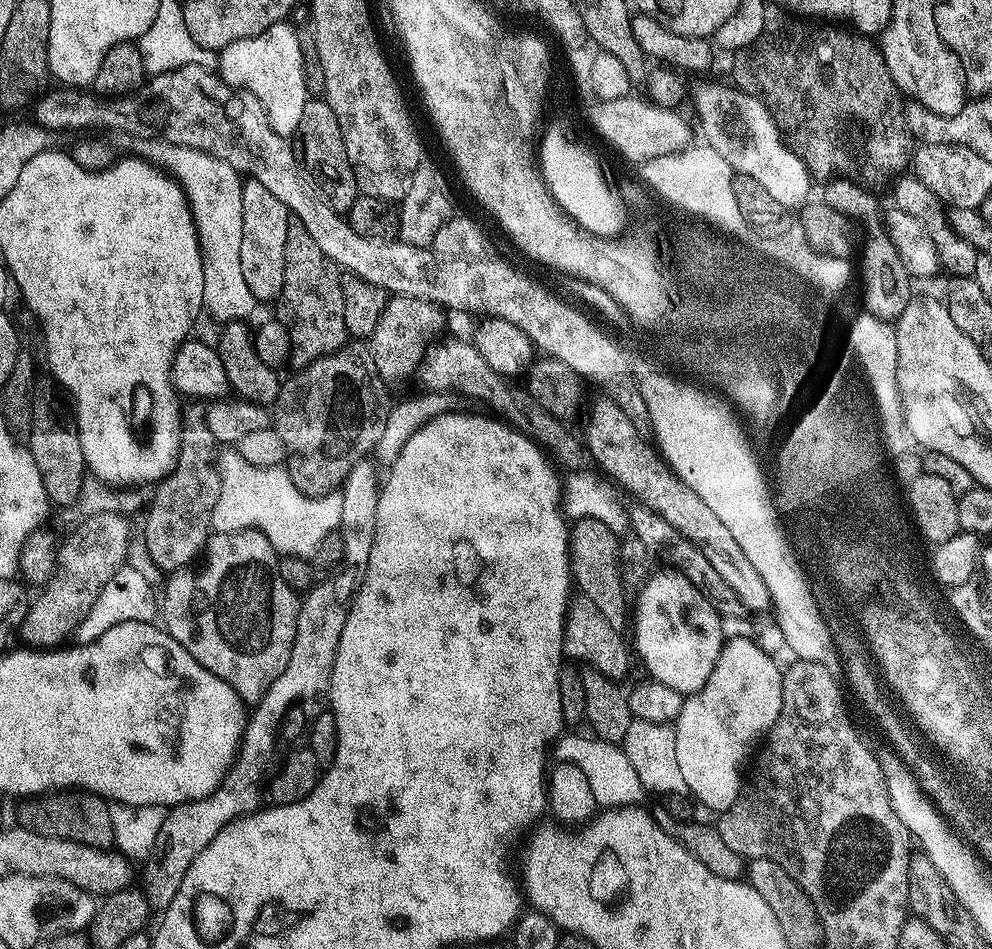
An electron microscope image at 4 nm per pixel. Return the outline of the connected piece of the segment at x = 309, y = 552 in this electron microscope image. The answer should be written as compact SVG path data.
M239 451L223 457L220 481L222 490L218 506L212 511L212 526L217 533L241 532L247 528L259 531L274 546L281 557L315 557L327 536L339 529L342 518L342 498L339 491L328 496L307 496L294 486L287 467L259 468L250 466Z

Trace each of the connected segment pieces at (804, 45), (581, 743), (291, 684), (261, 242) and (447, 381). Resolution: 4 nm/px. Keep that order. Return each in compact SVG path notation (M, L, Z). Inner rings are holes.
M769 3L762 34L749 48L735 53L734 60L736 62L732 66L732 76L736 79L734 81L735 87L739 91L748 92L750 95L758 97L767 106L770 114L776 120L776 125L790 141L792 147L803 157L804 164L807 165L813 177L820 178L820 176L824 176L823 178L832 178L838 175L839 177L859 182L864 177L864 168L860 168L860 164L864 164L864 156L860 156L860 152L864 152L864 144L872 144L872 148L876 148L876 144L880 144L880 148L884 148L884 152L892 152L892 148L900 148L900 156L892 156L892 160L896 160L896 164L903 170L907 169L910 164L910 157L914 152L914 141L908 132L908 128L900 124L900 115L904 113L906 100L900 91L900 87L894 82L894 78L890 74L890 66L886 66L886 58L880 52L879 47L869 37L857 34L855 31L847 30L848 32L843 32L840 29L843 27L840 26L815 28L812 24L815 23L805 22L803 19L789 14L780 7L779 3Z
M561 735L554 745L554 756L557 761L568 761L578 766L586 779L590 782L591 793L594 794L594 802L604 810L610 808L631 808L639 805L643 796L646 796L645 788L638 780L638 773L631 766L629 758L624 753L620 744L611 744L605 740L596 739L595 735L568 736Z
M364 542L360 549L349 547L339 571L329 576L327 580L317 583L303 597L296 623L296 637L290 654L290 662L286 666L286 670L282 670L282 674L278 674L274 686L270 686L270 690L266 690L266 694L262 694L260 701L251 709L244 726L244 737L240 740L240 749L237 750L236 758L232 761L228 773L222 778L218 790L214 790L214 794L201 800L168 808L168 817L162 822L162 830L158 830L158 842L156 843L158 851L146 864L148 867L146 891L153 909L163 910L170 902L174 902L174 894L178 894L178 886L182 886L182 878L186 878L186 870L190 870L190 862L194 862L194 858L198 858L198 854L202 854L202 850L206 850L206 846L210 846L210 842L214 842L214 834L218 834L218 830L234 823L241 816L249 816L251 812L257 811L261 807L260 791L263 788L265 791L266 781L269 779L268 767L271 766L272 755L276 752L276 731L279 730L284 715L291 710L292 704L298 703L299 700L304 700L305 706L312 708L311 710L319 709L321 707L320 696L322 700L330 686L338 642L342 638L342 626L346 626L352 598L364 580L364 571L370 562L371 549L372 545L368 542Z
M248 178L242 186L242 278L257 301L275 301L282 290L286 270L286 226L290 213L262 182Z
M444 340L441 344L432 342L424 349L424 357L418 367L418 377L432 392L457 392L460 396L469 396L472 400L481 400L489 404L491 411L497 417L503 418L513 428L526 431L538 437L541 441L546 440L551 444L557 456L566 464L572 464L582 456L582 444L568 433L569 425L557 416L551 416L544 409L543 404L534 402L527 387L523 383L515 384L515 379L503 376L498 370L486 362L476 349L476 345L464 340Z

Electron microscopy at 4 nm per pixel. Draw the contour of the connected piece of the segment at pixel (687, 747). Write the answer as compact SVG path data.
M736 638L727 641L724 649L718 654L718 662L701 692L685 699L681 712L674 721L676 731L675 749L678 765L686 782L689 793L701 805L712 811L712 814L725 812L738 798L742 787L740 767L748 755L763 741L774 726L778 714L782 710L782 668L776 665L753 639Z

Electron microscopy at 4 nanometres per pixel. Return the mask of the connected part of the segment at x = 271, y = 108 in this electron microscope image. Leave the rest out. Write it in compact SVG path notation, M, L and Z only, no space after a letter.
M281 22L230 46L218 53L218 75L231 88L239 88L258 98L270 118L270 126L286 138L295 137L298 122L302 122L302 106L310 99L304 63L302 62L302 39L299 31L291 28L291 23Z

